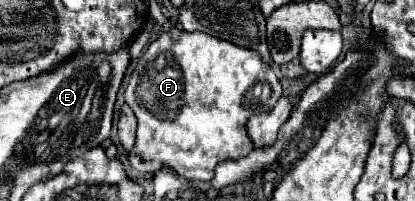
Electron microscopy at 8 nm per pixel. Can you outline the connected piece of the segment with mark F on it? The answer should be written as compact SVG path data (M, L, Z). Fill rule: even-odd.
M171 28L149 44L125 90L125 102L139 122L137 142L127 154L129 164L143 174L153 174L159 168L169 166L187 180L211 180L219 162L237 160L253 150L253 142L247 134L247 120L271 110L281 94L281 82L257 52L219 40L211 34Z

